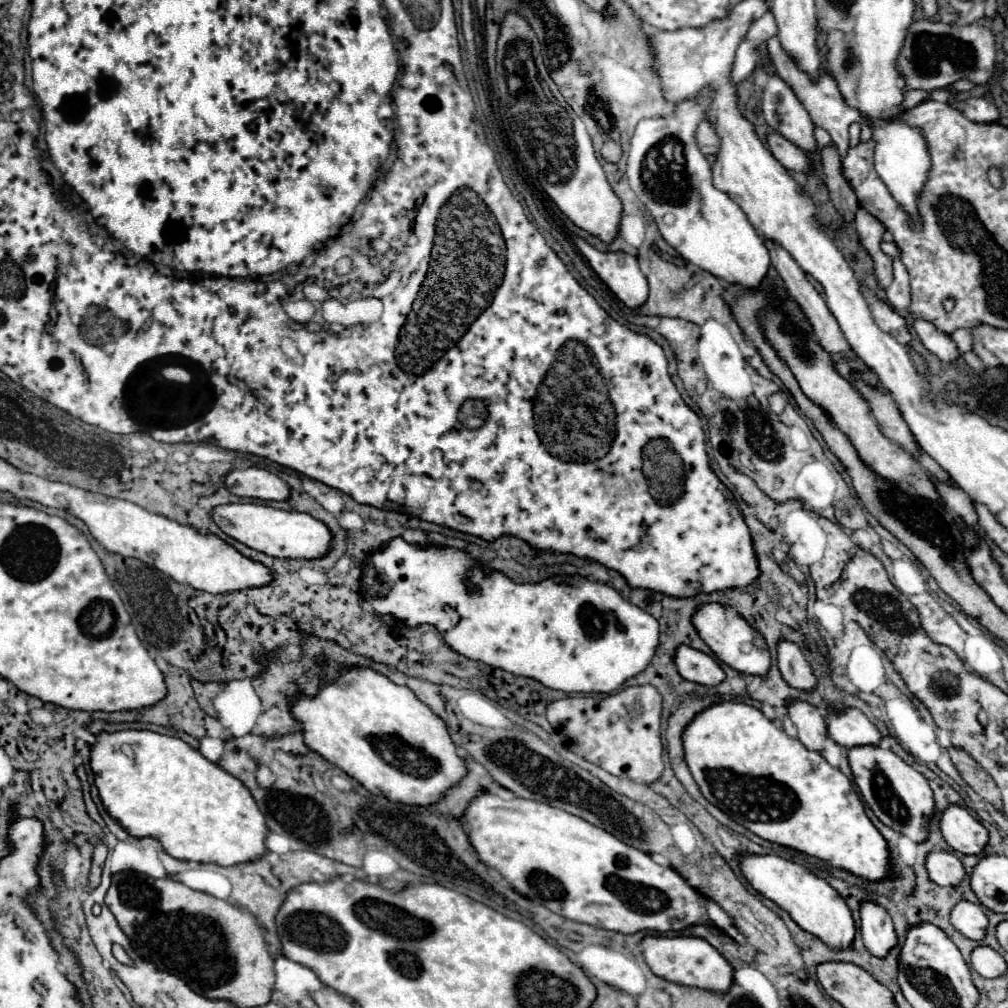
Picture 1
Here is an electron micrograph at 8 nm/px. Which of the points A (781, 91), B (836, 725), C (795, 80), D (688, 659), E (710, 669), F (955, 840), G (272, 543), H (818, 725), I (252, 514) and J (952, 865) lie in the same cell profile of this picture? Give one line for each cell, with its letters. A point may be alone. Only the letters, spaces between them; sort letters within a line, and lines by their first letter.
A
B
C
D E
F
G I
H
J

